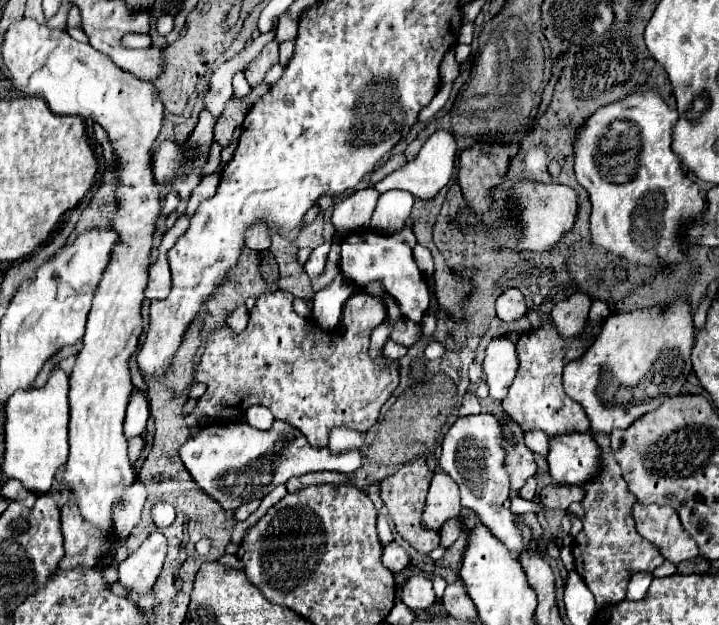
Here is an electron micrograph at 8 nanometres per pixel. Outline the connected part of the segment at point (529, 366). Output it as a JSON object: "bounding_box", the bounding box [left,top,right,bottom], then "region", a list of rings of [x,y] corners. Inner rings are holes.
{"bounding_box":[502,322,590,438],"region":[[[552,322],[544,324],[532,334],[524,334],[518,344],[518,370],[516,378],[508,390],[508,396],[502,400],[504,412],[520,424],[524,432],[530,430],[542,430],[548,438],[572,434],[572,432],[588,432],[590,422],[582,410],[582,406],[566,396],[562,390],[562,366],[570,360],[576,360],[584,354],[588,344],[582,342],[582,338],[574,338],[570,342],[562,340],[558,332],[554,330]]]}

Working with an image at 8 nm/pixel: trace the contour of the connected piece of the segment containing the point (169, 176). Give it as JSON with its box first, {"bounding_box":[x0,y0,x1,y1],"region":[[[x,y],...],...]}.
{"bounding_box":[154,110,220,202],"region":[[[202,110],[196,128],[190,132],[190,136],[186,138],[184,144],[178,144],[174,140],[162,140],[160,146],[154,150],[154,180],[156,184],[172,184],[176,192],[180,192],[180,200],[188,202],[192,196],[192,190],[200,184],[200,180],[204,178],[202,168],[208,162],[208,154],[210,154],[210,146],[214,140],[214,128],[218,124],[220,118],[216,118],[210,110]]]}

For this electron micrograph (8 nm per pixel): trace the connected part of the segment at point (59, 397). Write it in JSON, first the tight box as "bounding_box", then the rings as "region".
{"bounding_box":[2,368,68,492],"region":[[[54,368],[44,388],[18,390],[6,402],[6,452],[2,470],[32,492],[48,492],[54,472],[68,460],[68,376]]]}

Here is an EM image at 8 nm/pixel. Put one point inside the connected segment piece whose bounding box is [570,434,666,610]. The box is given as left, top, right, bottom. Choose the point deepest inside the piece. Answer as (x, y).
(608, 551)

